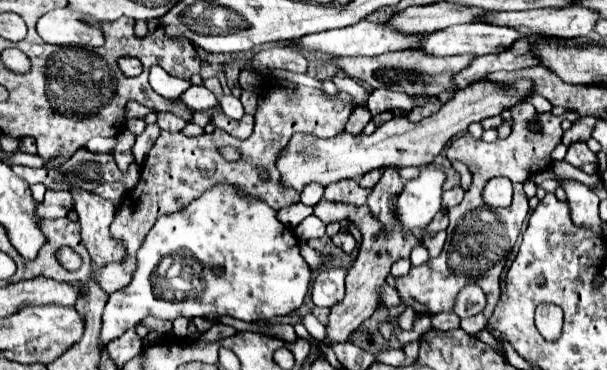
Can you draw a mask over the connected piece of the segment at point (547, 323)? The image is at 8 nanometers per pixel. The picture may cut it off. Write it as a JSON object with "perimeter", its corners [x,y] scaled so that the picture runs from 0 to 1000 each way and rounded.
{"perimeter":[[[890,822],[881,841],[881,878],[901,919],[921,914],[928,881],[928,841],[913,822]]]}

